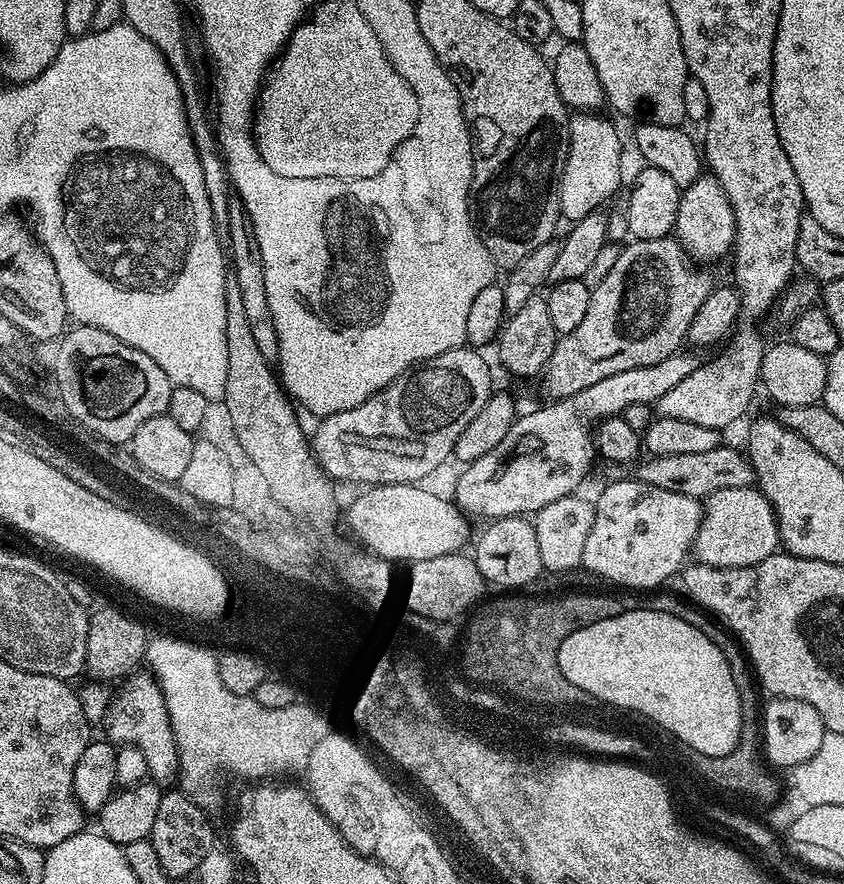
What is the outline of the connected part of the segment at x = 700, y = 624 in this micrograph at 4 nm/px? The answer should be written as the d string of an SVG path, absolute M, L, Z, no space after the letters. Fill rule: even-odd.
M656 594L649 596L652 597L646 600L647 607L655 608L658 612L673 612L678 618L690 622L690 626L694 626L694 630L702 630L702 634L706 634L706 638L710 638L710 642L714 642L714 646L718 646L718 650L722 650L722 658L726 658L726 666L730 666L730 674L734 674L734 686L738 690L740 699L740 741L736 747L736 756L732 756L732 760L728 760L728 768L724 768L724 784L732 784L732 788L744 788L744 798L761 800L764 804L778 799L780 784L776 781L775 774L777 775L777 773L769 767L762 755L762 740L758 735L758 704L756 708L758 688L754 683L754 676L750 671L748 658L744 655L743 648L723 624L717 622L703 608L687 599L679 600L676 596L656 597Z

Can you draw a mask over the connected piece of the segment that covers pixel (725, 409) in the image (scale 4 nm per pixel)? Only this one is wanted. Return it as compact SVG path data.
M743 326L735 329L731 340L732 349L729 352L714 357L706 364L701 363L694 374L686 374L678 386L662 394L662 398L654 405L655 411L666 418L682 418L682 422L695 422L697 426L727 430L751 406L756 388L758 392L766 347L766 341L754 329Z

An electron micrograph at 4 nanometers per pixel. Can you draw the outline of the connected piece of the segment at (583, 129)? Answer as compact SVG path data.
M580 110L568 121L568 157L560 175L560 215L565 221L575 222L586 214L603 209L604 203L620 188L620 171L624 168L624 148L620 145L620 132L607 120L592 110Z

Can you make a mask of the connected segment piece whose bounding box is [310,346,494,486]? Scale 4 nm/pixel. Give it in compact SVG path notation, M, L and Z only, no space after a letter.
M461 346L459 348L451 348L442 354L438 354L434 358L424 360L421 364L414 368L408 368L398 378L387 384L382 390L374 393L366 402L360 403L356 407L351 407L350 410L339 411L337 414L323 417L317 424L318 428L312 433L310 443L312 445L312 452L316 460L333 481L340 482L358 482L360 486L373 486L379 484L413 484L424 482L431 472L436 472L443 466L447 460L450 460L452 451L456 445L458 434L462 434L462 430L466 430L468 423L474 419L474 414L478 414L478 410L482 410L482 406L486 406L486 402L491 398L494 391L492 385L492 372L488 369L488 364L479 356L477 349L472 346Z

